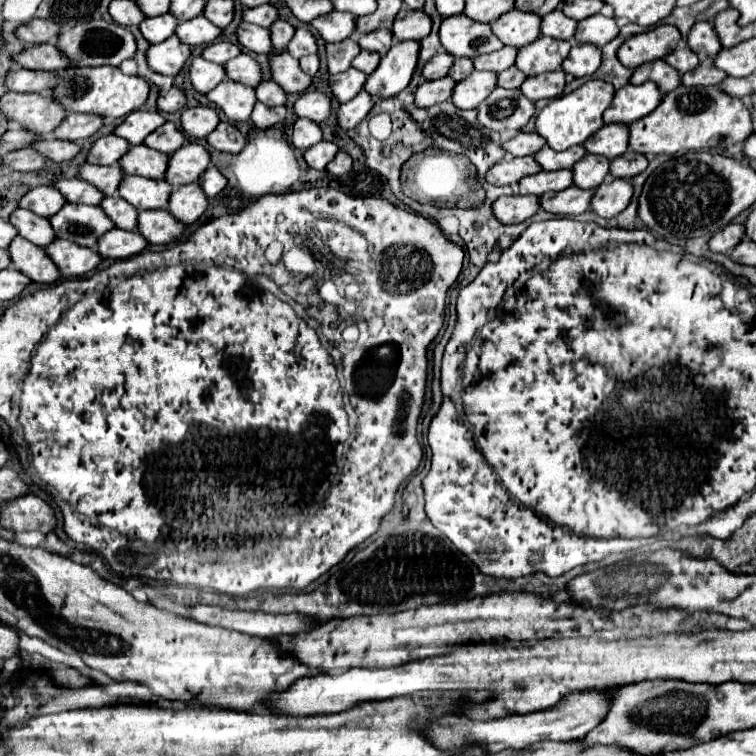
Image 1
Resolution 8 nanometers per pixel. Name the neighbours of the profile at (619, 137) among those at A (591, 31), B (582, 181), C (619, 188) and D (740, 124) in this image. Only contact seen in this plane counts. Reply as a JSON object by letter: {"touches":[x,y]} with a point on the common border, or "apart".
{"A":"apart","B":{"touches":[598,156]},"C":"apart","D":{"touches":[628,137]}}

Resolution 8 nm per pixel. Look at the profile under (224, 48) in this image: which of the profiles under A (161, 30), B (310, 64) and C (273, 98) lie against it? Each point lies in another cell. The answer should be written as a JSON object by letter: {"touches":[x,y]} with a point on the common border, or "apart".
{"A":"apart","B":"apart","C":"apart"}

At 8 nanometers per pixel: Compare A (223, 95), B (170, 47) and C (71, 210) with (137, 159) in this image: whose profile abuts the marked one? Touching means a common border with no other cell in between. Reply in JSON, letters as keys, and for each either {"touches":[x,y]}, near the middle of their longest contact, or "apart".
{"A":"apart","B":"apart","C":"apart"}

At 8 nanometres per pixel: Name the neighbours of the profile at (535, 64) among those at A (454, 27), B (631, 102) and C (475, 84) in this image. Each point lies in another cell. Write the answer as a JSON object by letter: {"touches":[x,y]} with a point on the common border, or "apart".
{"A":"apart","B":"apart","C":"apart"}

